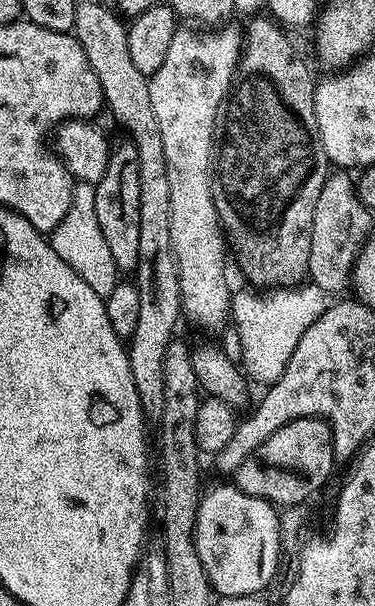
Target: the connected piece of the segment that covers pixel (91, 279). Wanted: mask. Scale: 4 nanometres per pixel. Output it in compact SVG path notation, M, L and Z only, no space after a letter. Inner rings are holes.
M77 183L73 187L70 210L51 232L50 243L54 254L58 254L58 258L62 258L62 262L66 262L66 266L70 266L70 270L74 270L74 274L78 274L78 278L82 278L82 282L86 282L86 286L94 290L94 294L105 297L118 283L118 269L98 226L98 213L94 210L95 193L95 184Z

